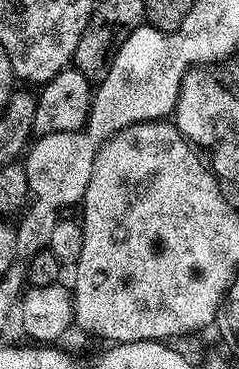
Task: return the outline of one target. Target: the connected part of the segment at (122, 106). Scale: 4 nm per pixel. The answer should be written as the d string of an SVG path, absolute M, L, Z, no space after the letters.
M142 24L131 32L131 36L127 36L127 40L123 40L123 48L119 48L111 64L111 72L96 83L93 107L89 109L85 127L75 132L42 134L28 147L23 165L27 172L31 205L20 219L21 226L16 227L17 244L26 259L34 258L50 245L49 241L57 230L57 213L76 202L78 205L84 199L87 184L91 184L91 168L95 168L95 156L101 145L108 138L114 138L124 126L168 119L177 109L183 76L197 65L193 38L185 38L185 32L180 29L159 31L151 25Z

